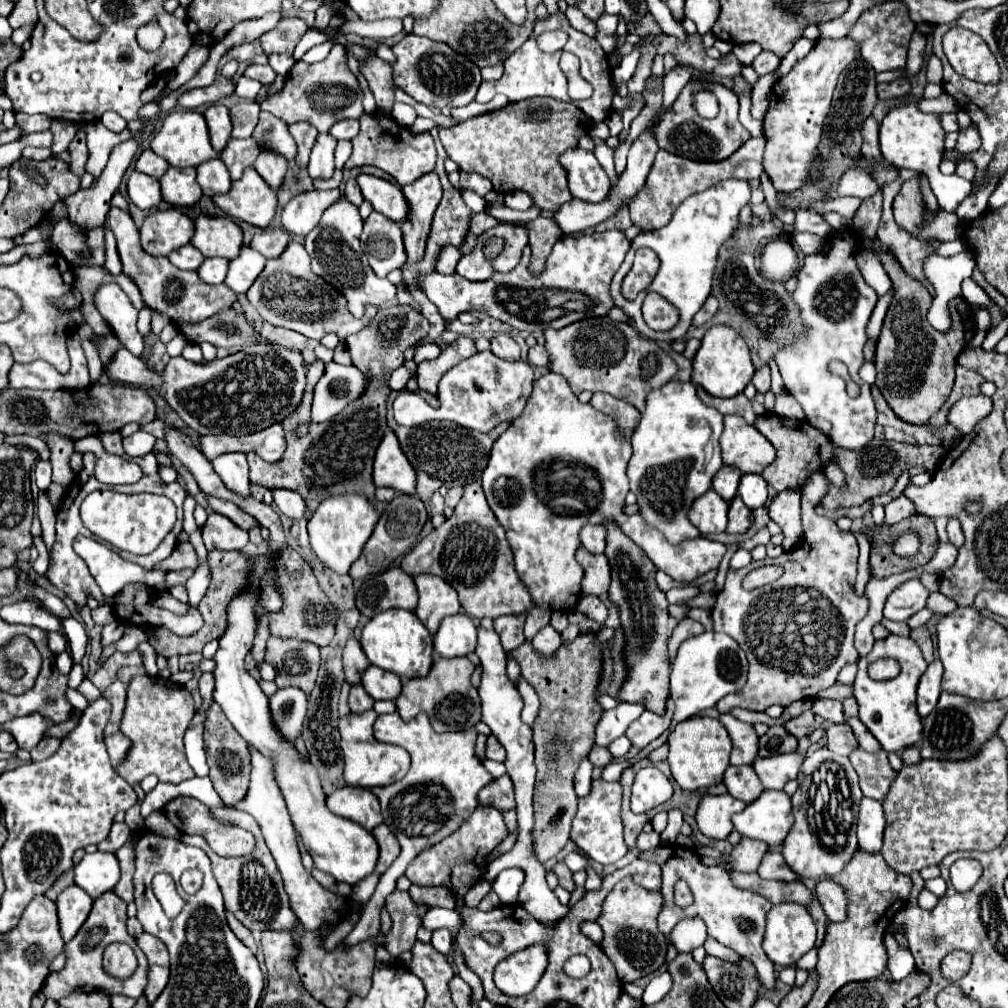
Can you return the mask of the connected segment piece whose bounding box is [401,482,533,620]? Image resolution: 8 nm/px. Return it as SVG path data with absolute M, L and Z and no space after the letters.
M473 482L465 488L461 502L455 506L453 516L439 528L425 536L403 560L401 568L411 574L437 574L451 584L465 612L473 618L499 618L507 614L527 614L533 610L531 594L519 578L513 552L505 538L503 526L499 526L495 514L487 506L481 482Z

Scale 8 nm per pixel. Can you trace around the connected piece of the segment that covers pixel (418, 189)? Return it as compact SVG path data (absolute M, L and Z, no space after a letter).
M427 172L423 178L403 186L403 194L409 202L409 218L401 224L407 260L413 264L423 258L425 242L429 236L433 214L441 202L441 182L435 172Z

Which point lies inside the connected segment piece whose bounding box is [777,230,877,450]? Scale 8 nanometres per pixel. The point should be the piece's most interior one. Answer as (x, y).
(835, 301)

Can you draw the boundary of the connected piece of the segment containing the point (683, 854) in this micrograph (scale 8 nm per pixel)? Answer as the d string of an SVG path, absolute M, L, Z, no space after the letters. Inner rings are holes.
M661 844L657 848L639 852L641 860L649 860L649 862L657 862L663 870L663 908L659 912L659 930L667 936L673 926L683 920L683 918L701 918L707 926L707 936L717 940L723 946L733 948L735 952L739 952L743 958L747 958L749 962L753 962L753 966L757 968L757 972L761 974L761 980L765 984L765 988L773 988L775 986L775 970L773 970L773 962L765 956L763 948L761 948L761 940L765 934L765 916L771 910L771 902L767 898L763 898L761 894L749 892L749 890L739 890L731 884L729 880L729 872L725 870L725 866L705 866L699 858L699 854L691 848L683 848L679 846L679 854L677 848ZM677 880L687 880L695 902L693 906L681 910L675 906L673 902L673 886Z

